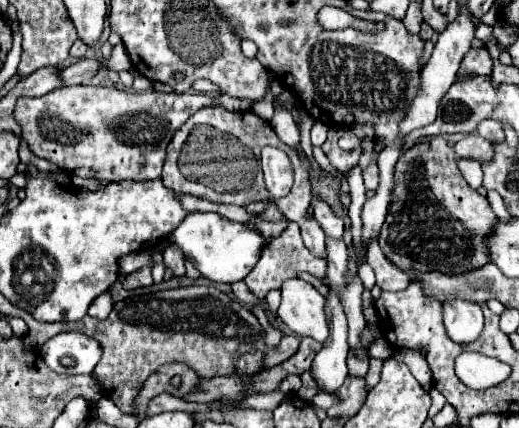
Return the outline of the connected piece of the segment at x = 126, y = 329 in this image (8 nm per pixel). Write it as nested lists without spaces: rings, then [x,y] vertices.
[[[177,287],[147,295],[131,295],[123,301],[117,301],[111,315],[107,319],[93,319],[85,315],[75,322],[41,323],[31,315],[25,321],[29,325],[29,333],[23,337],[23,343],[33,351],[41,349],[47,339],[61,331],[81,331],[87,337],[99,341],[103,357],[95,365],[93,375],[97,383],[103,387],[103,393],[123,411],[133,411],[133,399],[137,397],[141,385],[163,363],[173,363],[181,359],[189,363],[201,377],[211,379],[219,375],[231,375],[235,371],[235,363],[243,353],[263,351],[263,365],[273,367],[289,359],[297,347],[299,339],[295,335],[283,337],[277,347],[269,347],[265,343],[265,329],[257,321],[257,317],[243,307],[239,301],[231,299],[223,291],[215,287]]]

